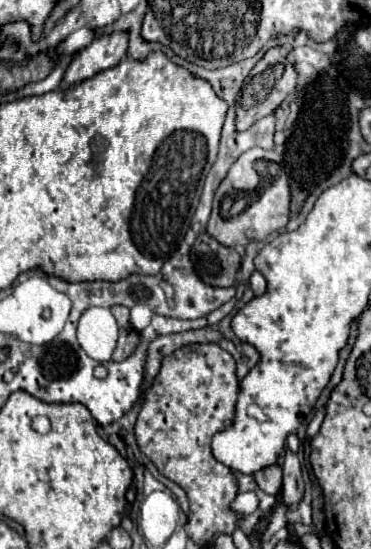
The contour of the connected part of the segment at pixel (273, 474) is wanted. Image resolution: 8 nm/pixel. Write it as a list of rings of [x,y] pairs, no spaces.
[[[271,465],[269,469],[261,469],[253,475],[257,487],[269,495],[279,495],[281,489],[281,467],[279,465]]]

